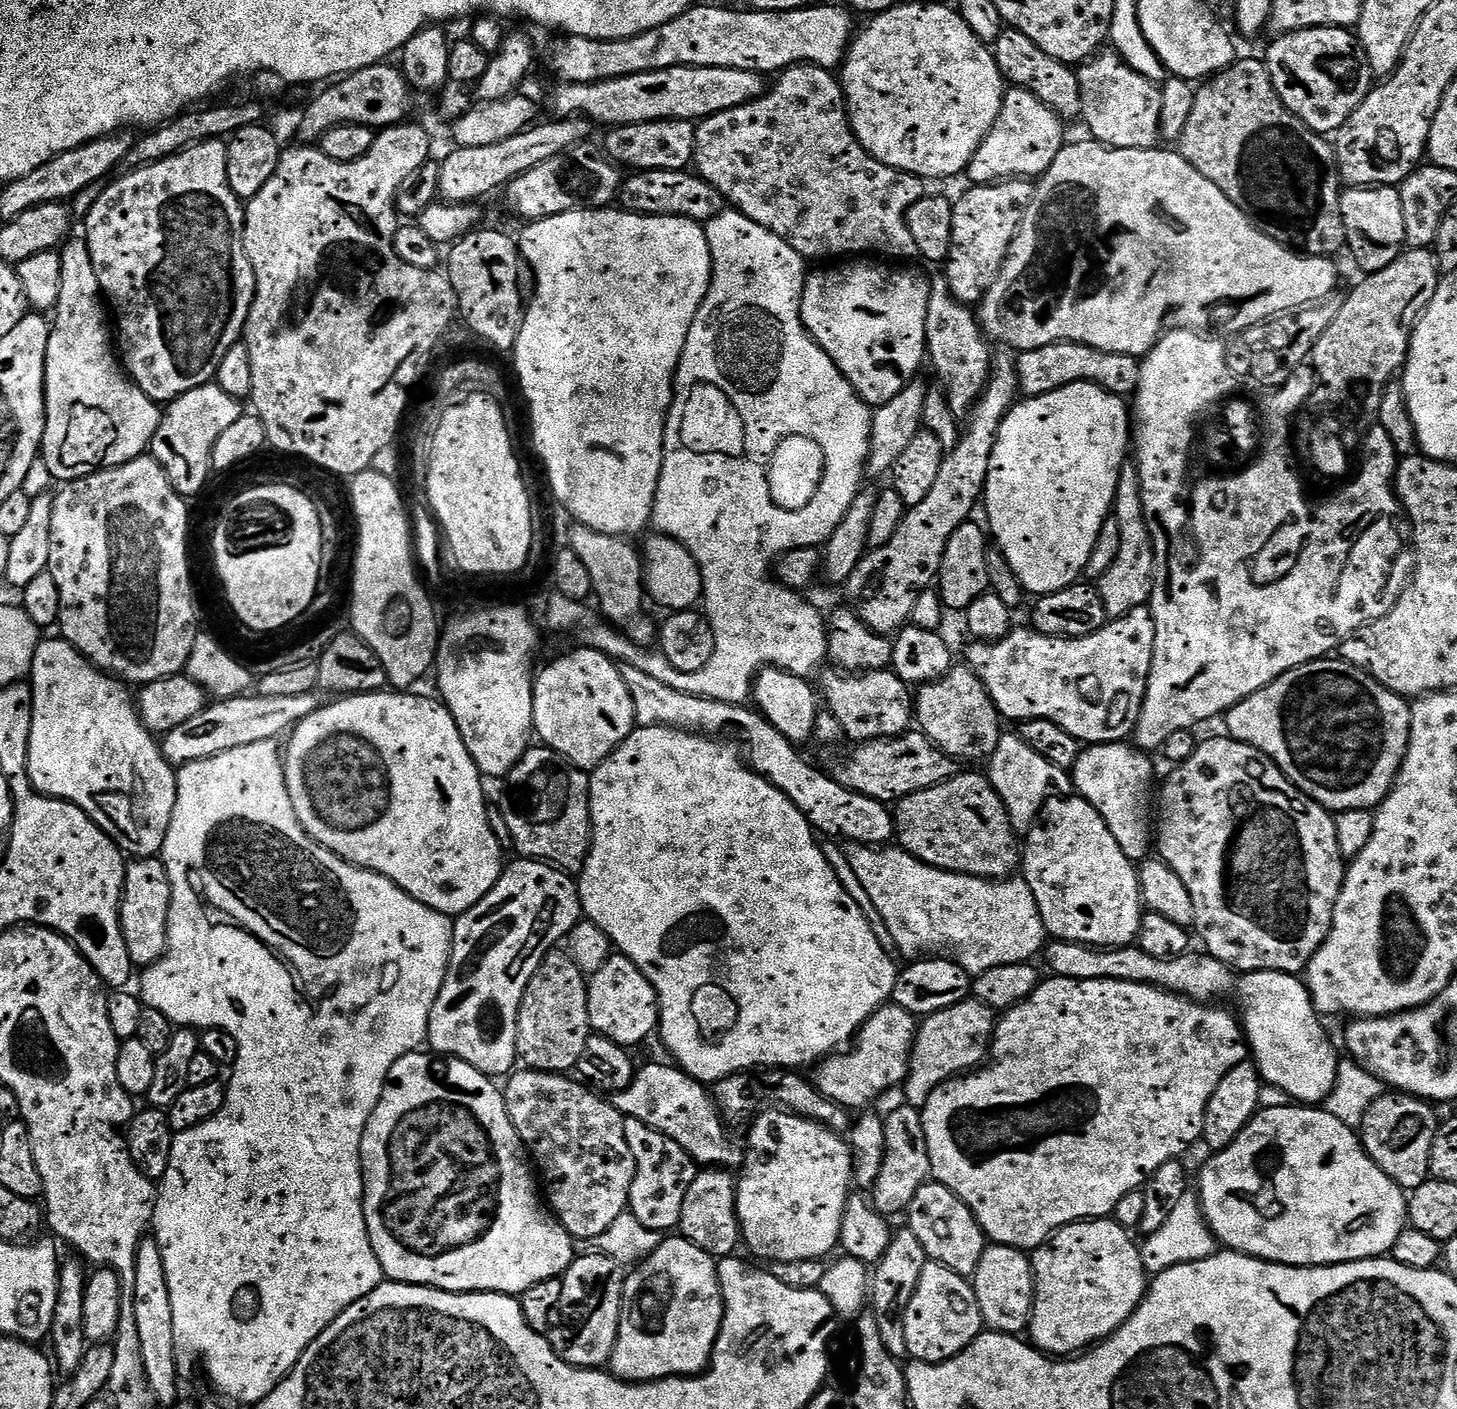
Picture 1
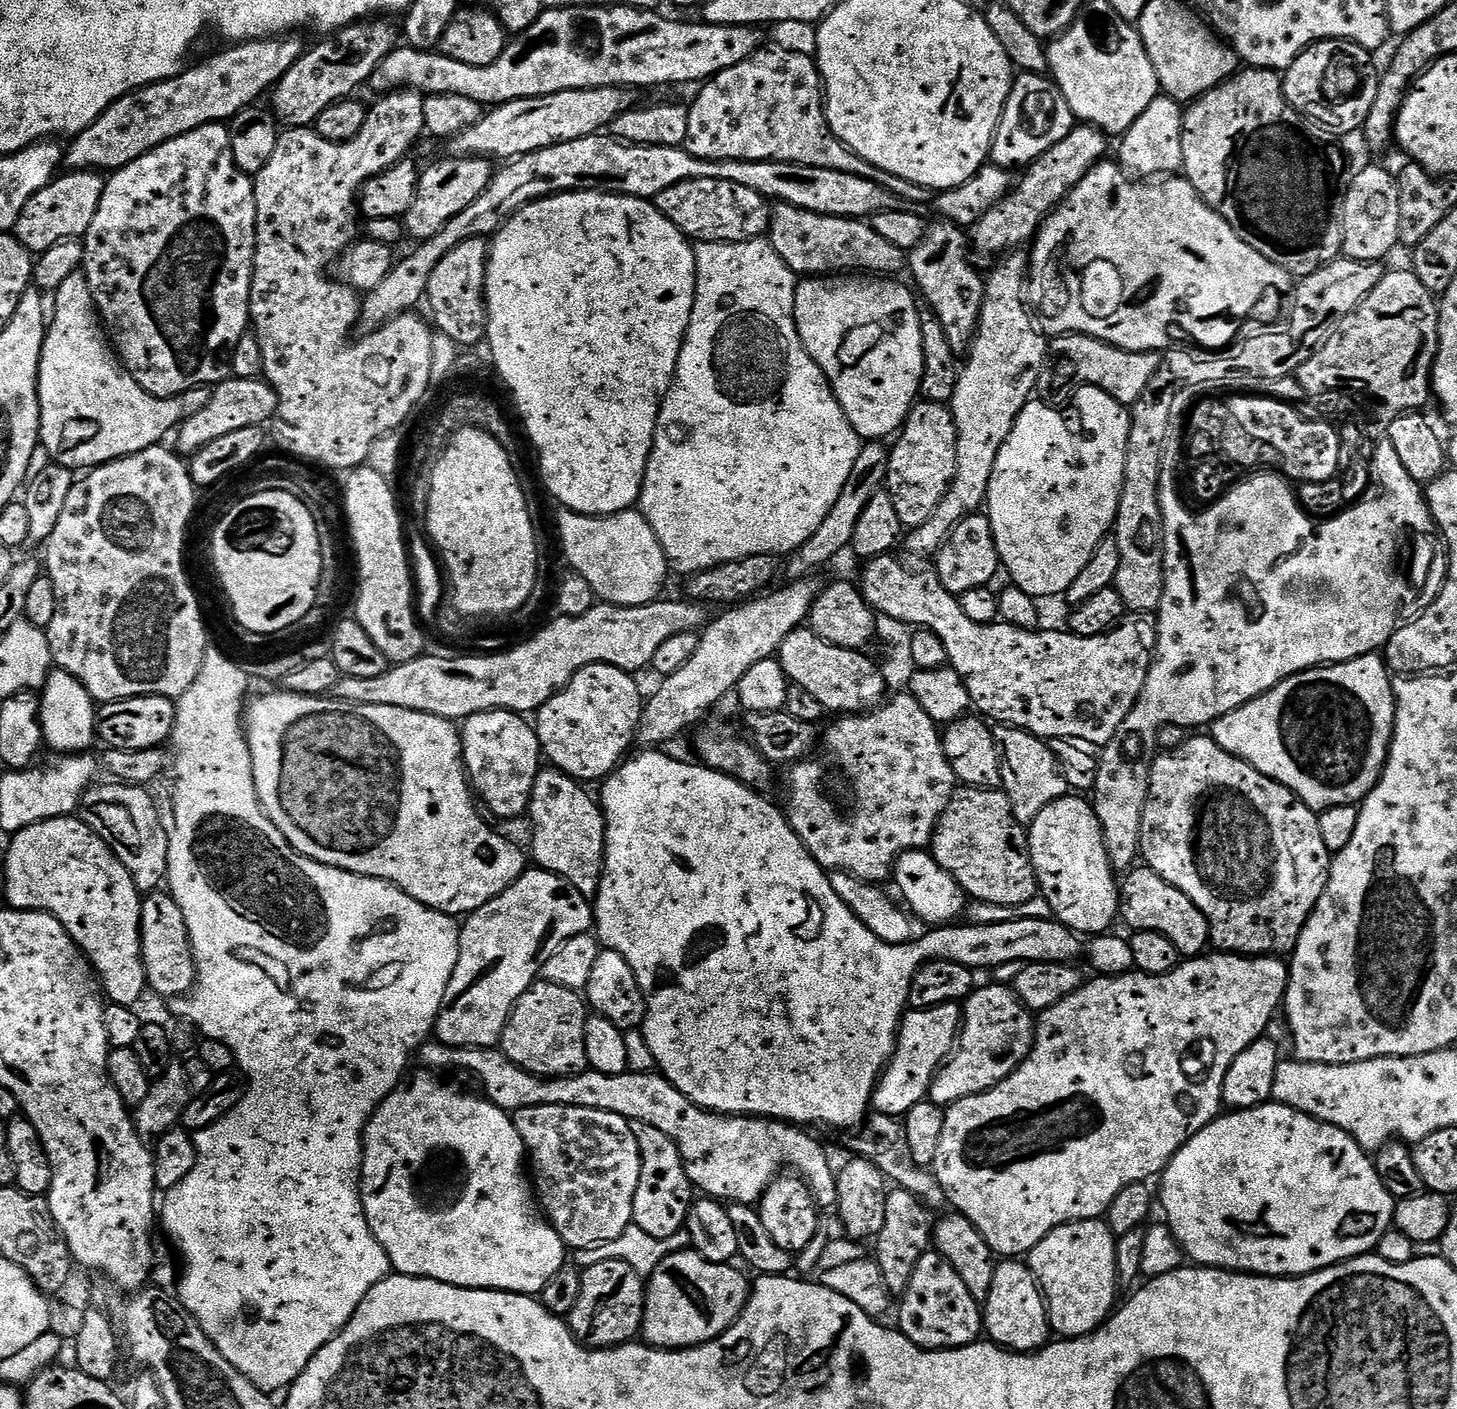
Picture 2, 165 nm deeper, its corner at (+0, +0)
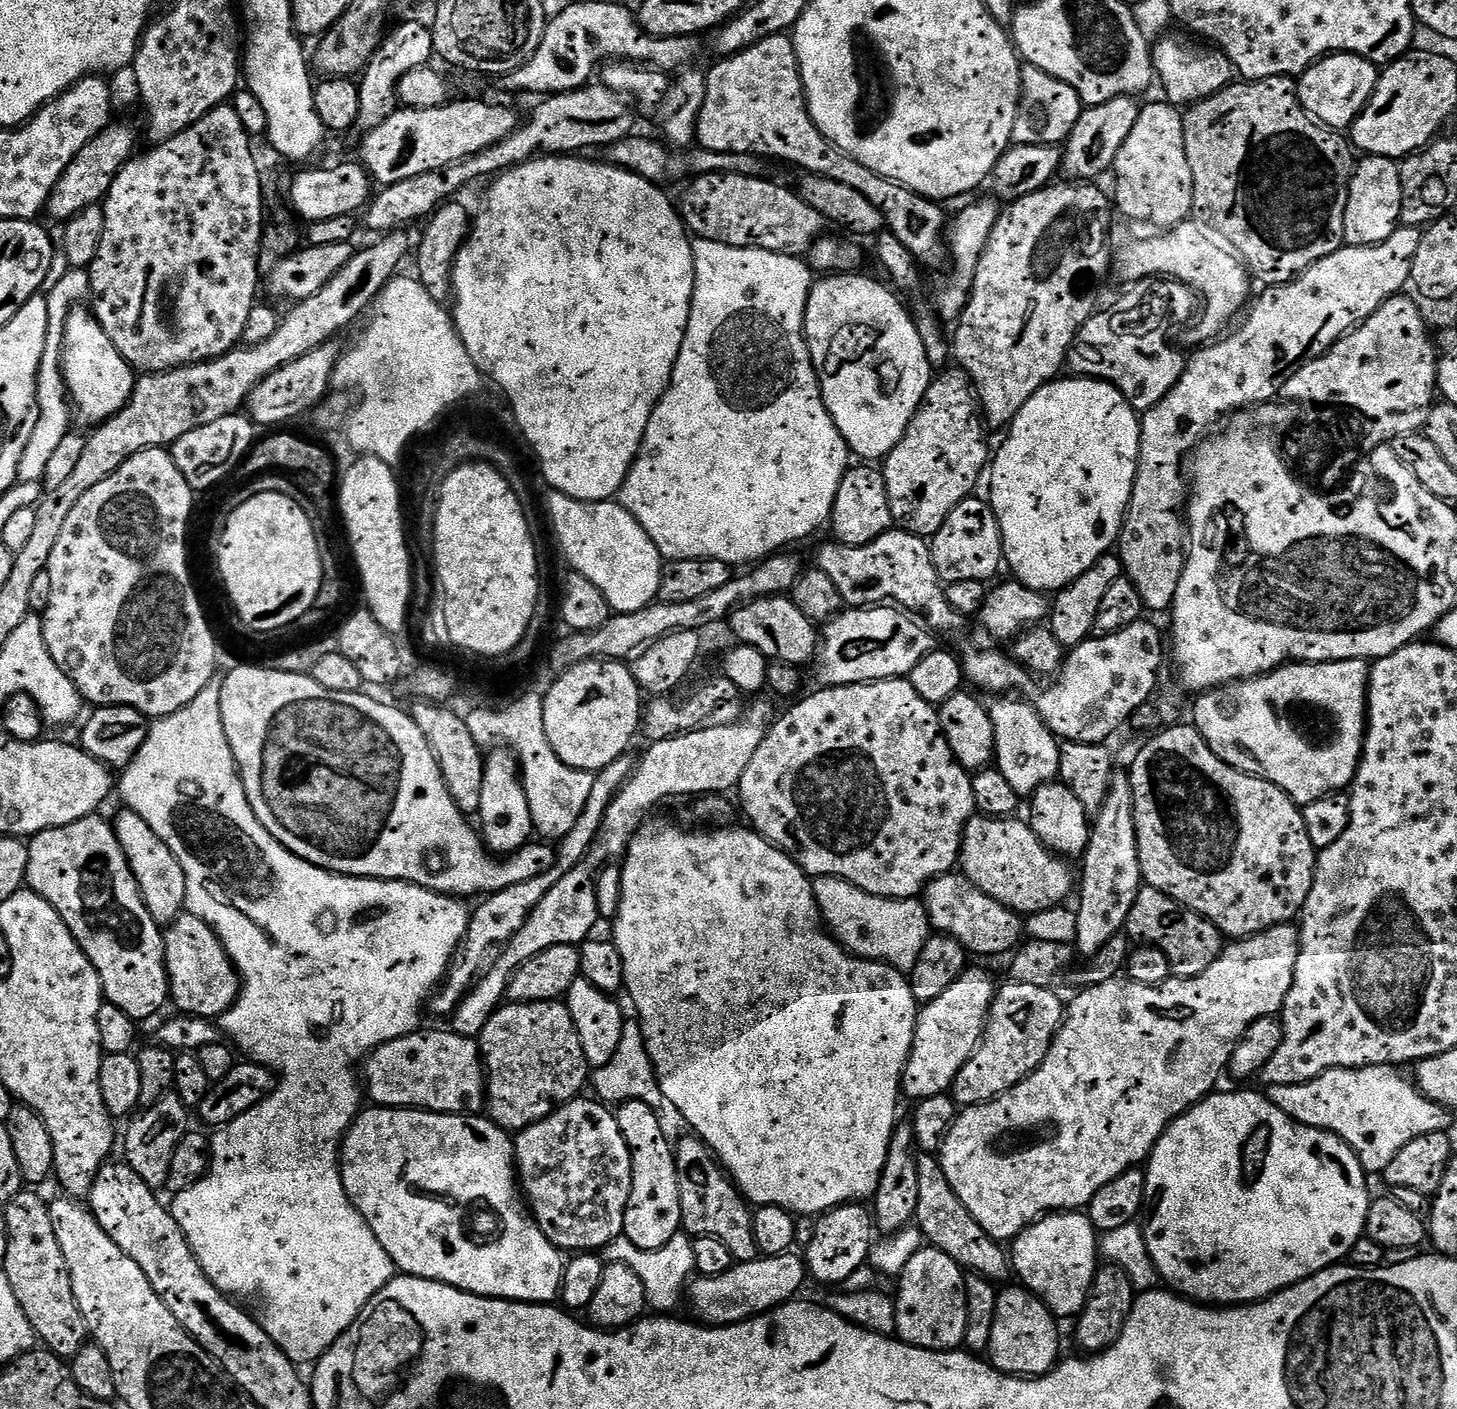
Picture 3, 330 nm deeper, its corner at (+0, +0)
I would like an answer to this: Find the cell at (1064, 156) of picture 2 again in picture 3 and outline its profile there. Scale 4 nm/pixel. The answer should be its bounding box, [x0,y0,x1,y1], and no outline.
[1062,96,1142,182]

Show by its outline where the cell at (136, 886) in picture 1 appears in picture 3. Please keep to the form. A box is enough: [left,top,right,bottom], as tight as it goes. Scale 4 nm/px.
[163,910,240,1018]

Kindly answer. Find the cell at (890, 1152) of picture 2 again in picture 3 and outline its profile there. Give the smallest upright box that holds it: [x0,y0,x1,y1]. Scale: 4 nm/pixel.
[915,1154,1010,1282]

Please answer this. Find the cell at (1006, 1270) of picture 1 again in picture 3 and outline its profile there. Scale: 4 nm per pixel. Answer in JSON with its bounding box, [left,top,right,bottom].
[987,1286,1062,1378]

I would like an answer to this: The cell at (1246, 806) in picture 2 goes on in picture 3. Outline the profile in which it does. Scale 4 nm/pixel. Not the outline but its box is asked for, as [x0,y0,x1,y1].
[1130,722,1318,941]

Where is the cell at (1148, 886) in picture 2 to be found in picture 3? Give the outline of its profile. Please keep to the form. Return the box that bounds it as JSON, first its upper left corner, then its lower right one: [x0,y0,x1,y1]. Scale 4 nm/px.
[1126,886,1226,978]

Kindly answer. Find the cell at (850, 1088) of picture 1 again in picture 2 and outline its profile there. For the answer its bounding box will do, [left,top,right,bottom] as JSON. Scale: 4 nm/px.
[870,1004,962,1118]

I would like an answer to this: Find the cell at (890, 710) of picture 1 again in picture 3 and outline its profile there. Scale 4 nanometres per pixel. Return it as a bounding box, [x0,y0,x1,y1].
[726,595,818,666]

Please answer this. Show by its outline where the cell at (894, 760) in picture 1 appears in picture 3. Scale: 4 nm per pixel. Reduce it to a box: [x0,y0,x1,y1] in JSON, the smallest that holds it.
[642,674,742,744]

